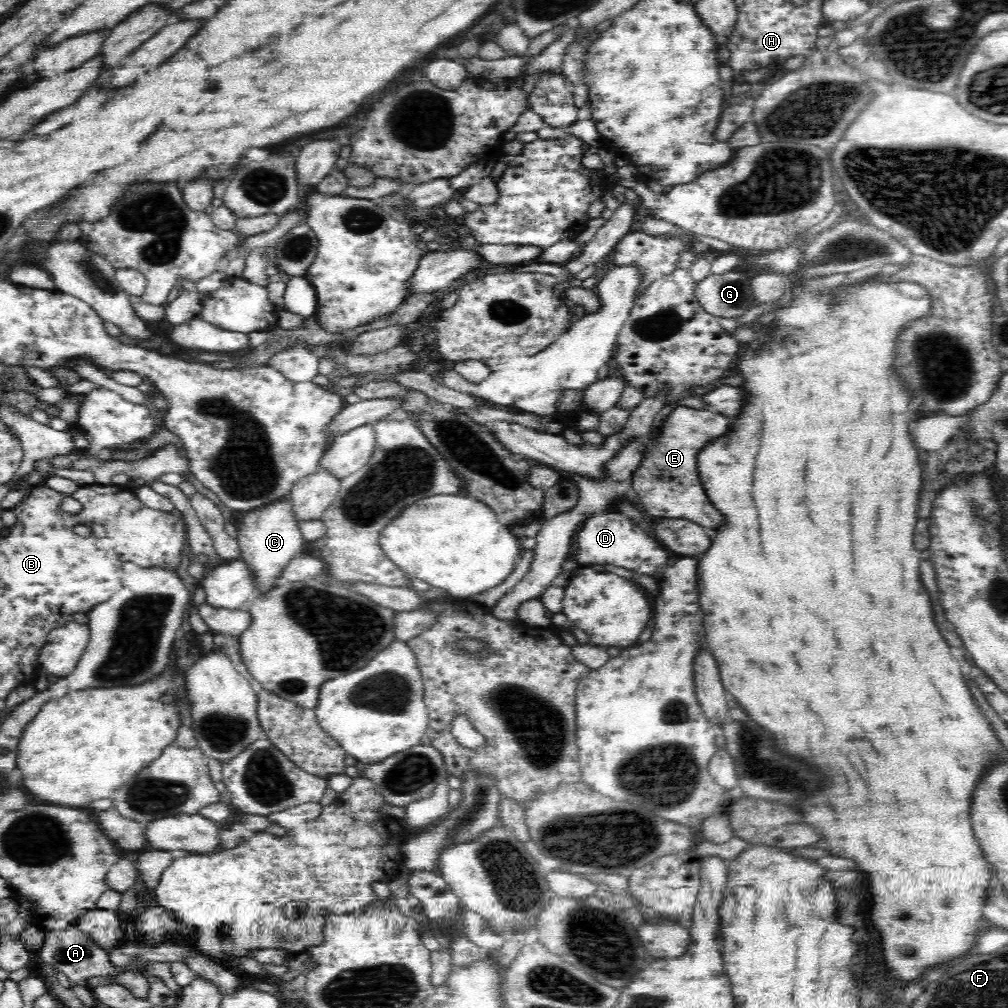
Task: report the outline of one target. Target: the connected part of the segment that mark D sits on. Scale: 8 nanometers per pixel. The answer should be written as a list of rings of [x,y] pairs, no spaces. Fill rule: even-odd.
[[[615,509],[608,513],[596,513],[588,517],[577,532],[574,547],[576,553],[573,557],[580,566],[613,564],[659,578],[662,572],[660,564],[668,562],[668,552],[654,538],[650,538],[642,527]]]

